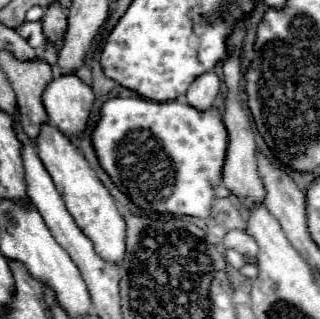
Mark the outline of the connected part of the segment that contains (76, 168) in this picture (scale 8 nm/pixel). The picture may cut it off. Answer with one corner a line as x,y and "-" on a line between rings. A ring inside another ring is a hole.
46,122
42,124
40,134
36,138
36,150
38,150
38,156
44,168
52,176
58,192
62,194
62,200
68,212
74,216
82,232
94,242
96,254
108,262
120,262
124,256
124,234
126,234
124,218
118,212
114,198
104,188
104,184
98,180
96,172
90,168
88,160
82,156
82,152
72,142
72,138
62,134
58,128

